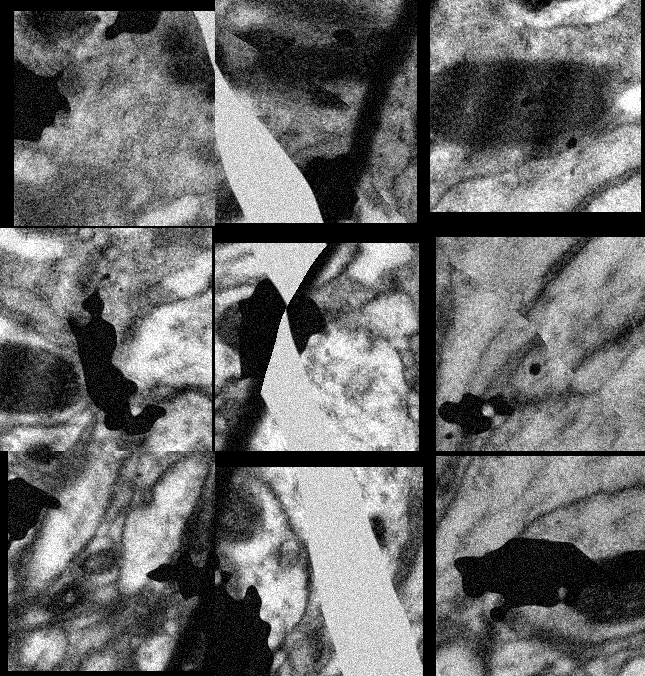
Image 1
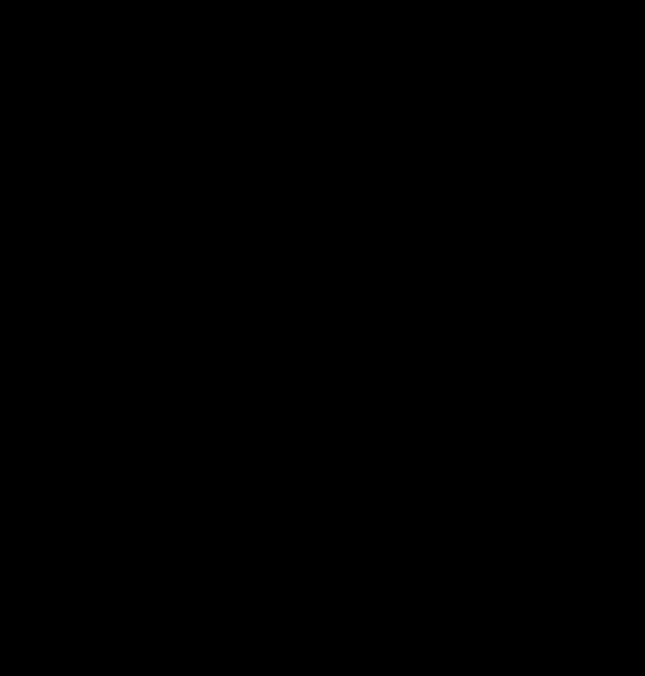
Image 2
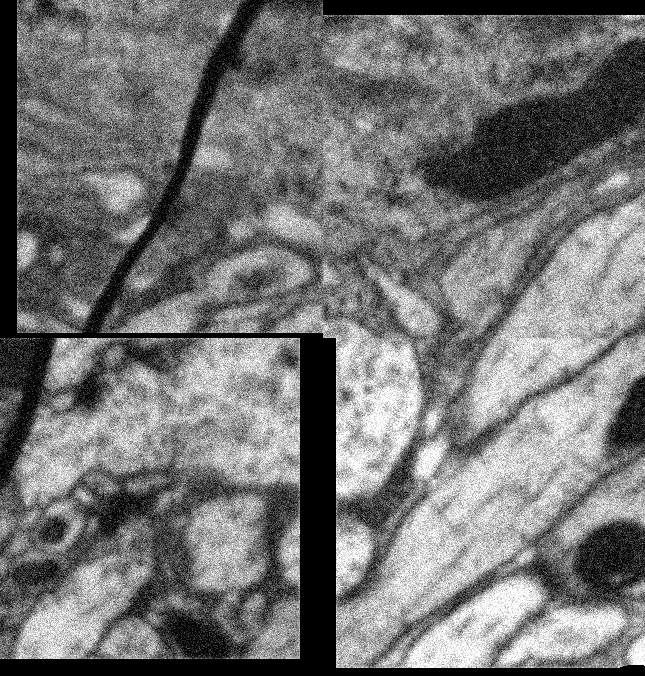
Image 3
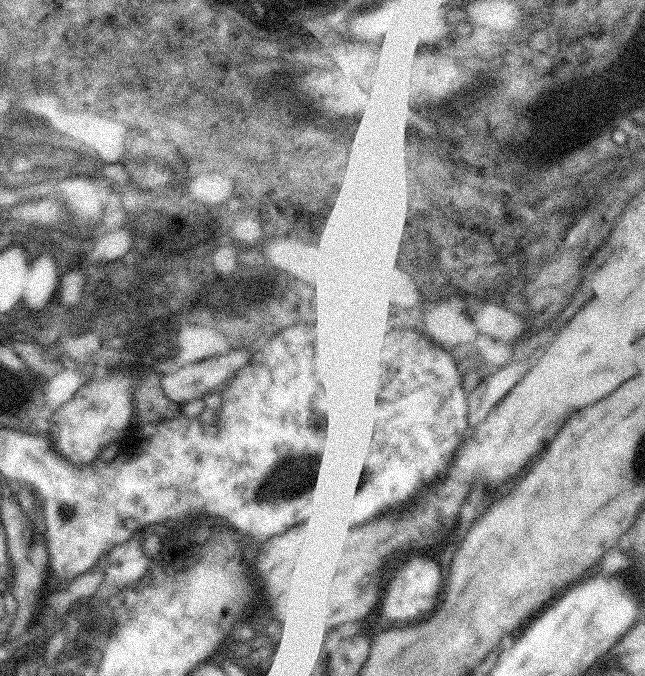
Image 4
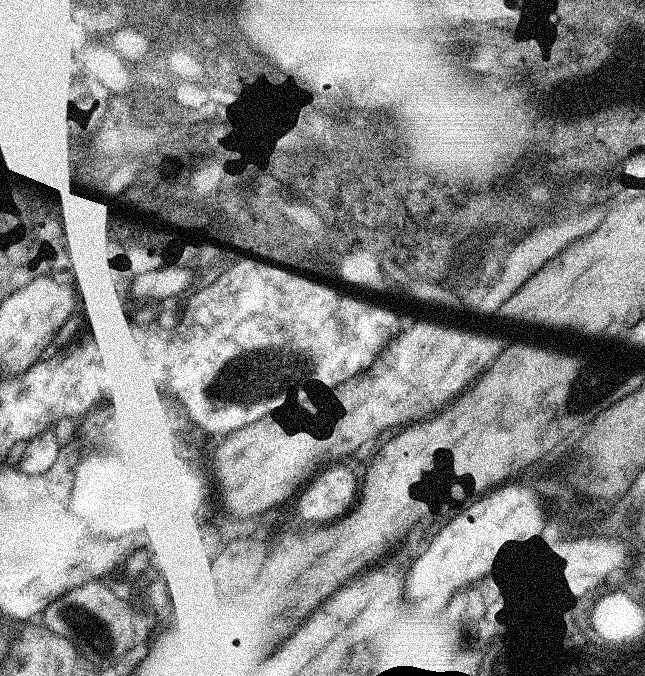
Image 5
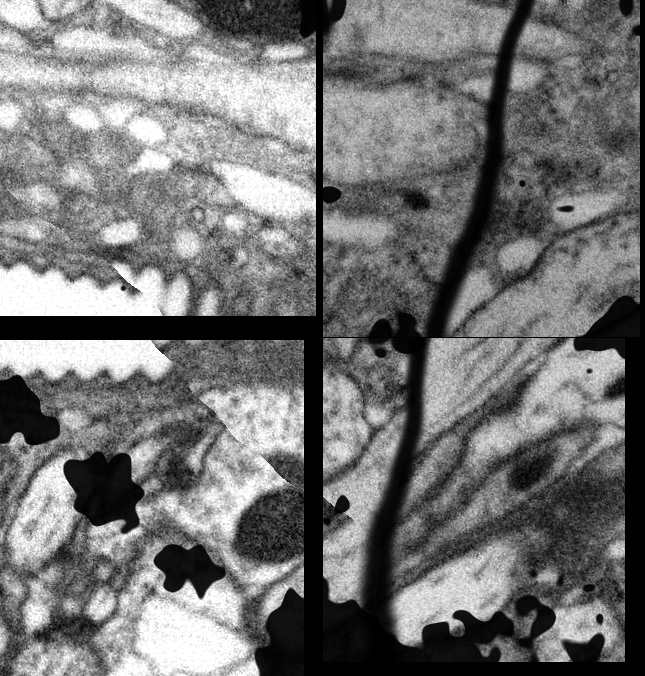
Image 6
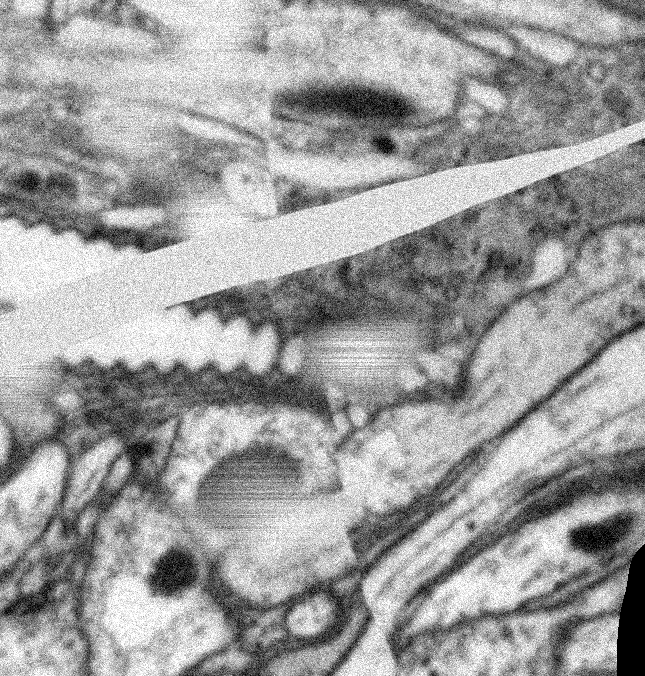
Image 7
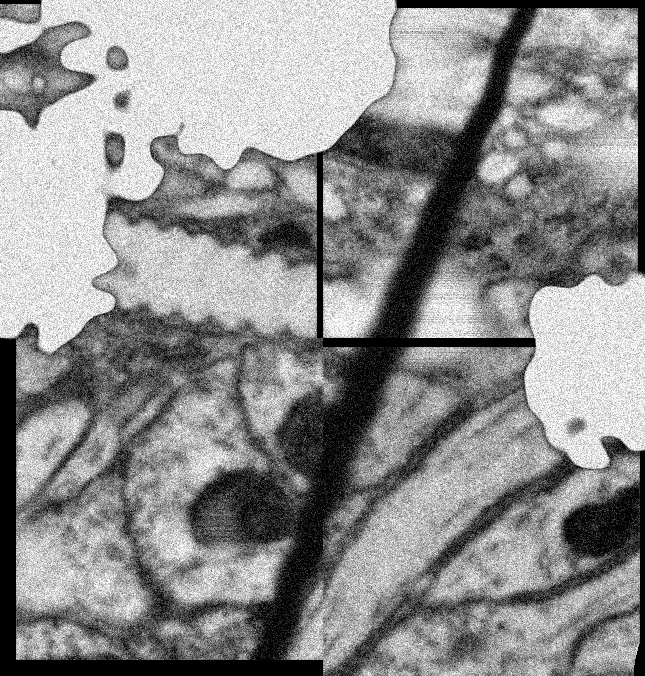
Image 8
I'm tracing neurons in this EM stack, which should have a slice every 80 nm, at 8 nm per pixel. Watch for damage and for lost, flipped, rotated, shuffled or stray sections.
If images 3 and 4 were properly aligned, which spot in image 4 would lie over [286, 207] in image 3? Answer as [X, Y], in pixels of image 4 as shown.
[270, 229]

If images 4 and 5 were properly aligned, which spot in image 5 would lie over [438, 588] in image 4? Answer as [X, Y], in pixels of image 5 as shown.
[349, 494]

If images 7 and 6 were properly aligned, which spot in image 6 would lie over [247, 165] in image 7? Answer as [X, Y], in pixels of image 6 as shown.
[262, 173]

